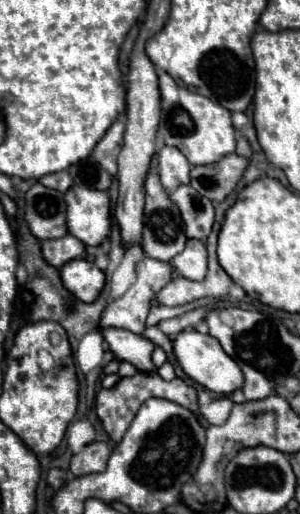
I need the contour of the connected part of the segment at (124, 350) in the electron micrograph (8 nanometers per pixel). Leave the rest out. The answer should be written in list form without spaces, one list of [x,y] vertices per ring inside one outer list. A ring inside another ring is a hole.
[[[99,329],[99,333],[109,343],[117,361],[129,361],[143,373],[153,371],[151,351],[155,345],[143,335],[127,333],[125,329]]]

